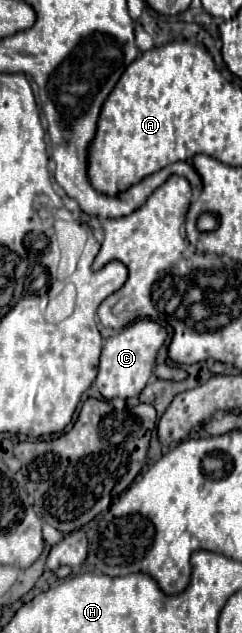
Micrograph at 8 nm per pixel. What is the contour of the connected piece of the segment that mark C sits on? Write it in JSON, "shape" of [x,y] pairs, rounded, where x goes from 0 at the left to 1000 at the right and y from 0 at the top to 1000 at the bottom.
{"shape":[[[570,506],[537,515],[521,515],[504,524],[479,531],[455,531],[430,537],[421,559],[413,559],[413,578],[405,578],[405,594],[397,594],[397,613],[438,632],[463,629],[537,629],[570,626],[612,597],[628,594],[628,578],[645,569],[645,556],[678,543],[694,524],[669,512],[628,509],[628,506]]]}

